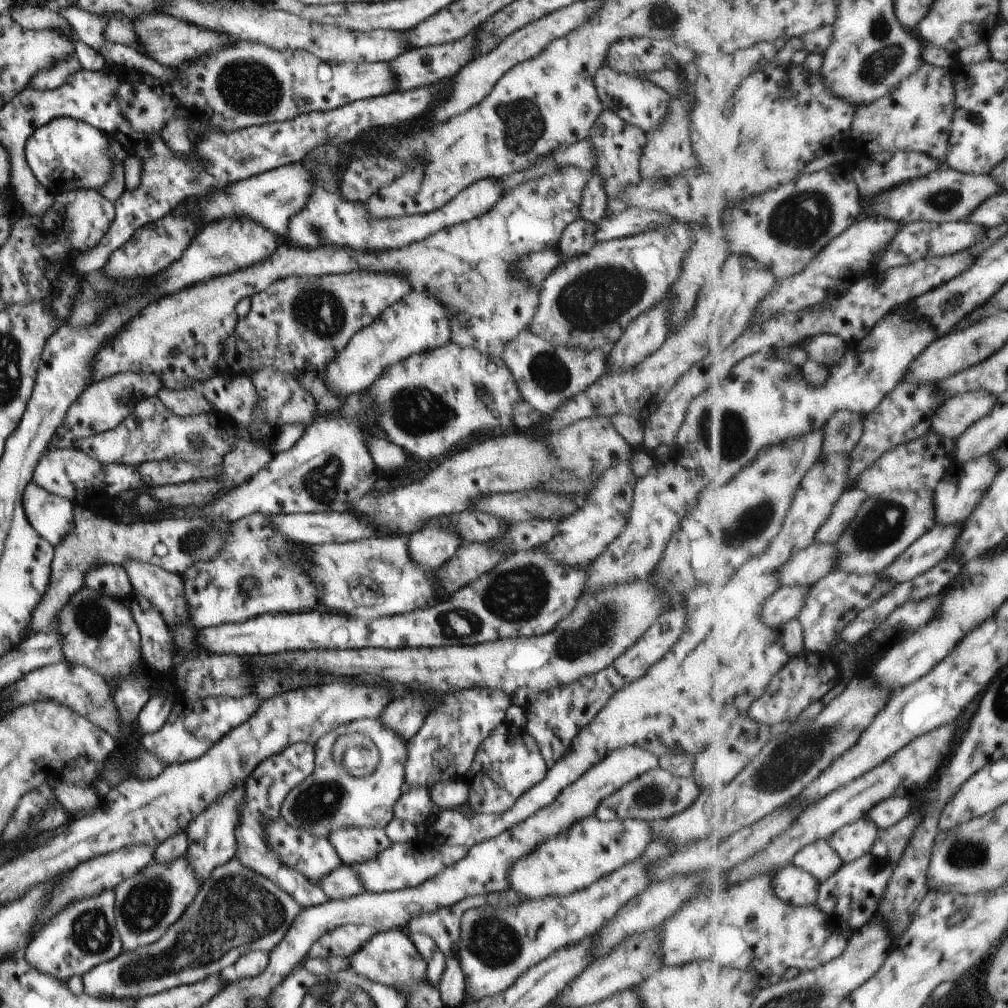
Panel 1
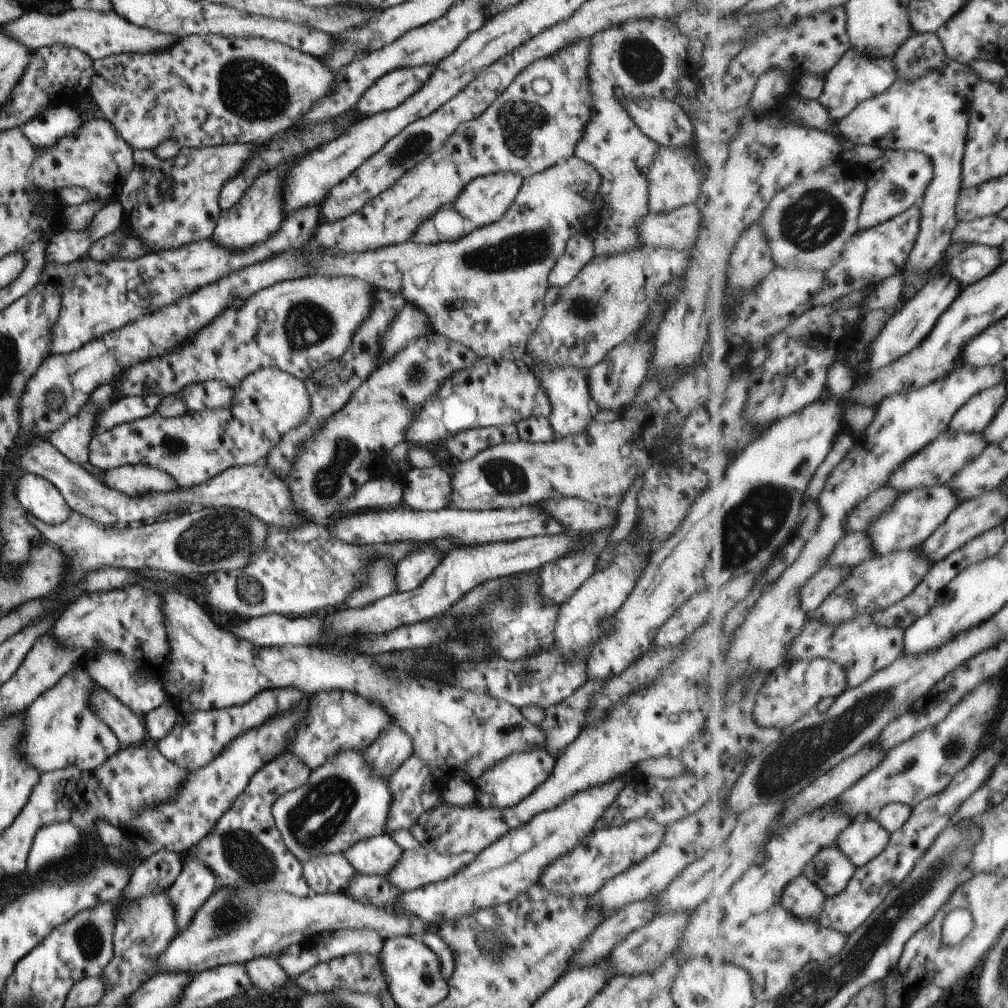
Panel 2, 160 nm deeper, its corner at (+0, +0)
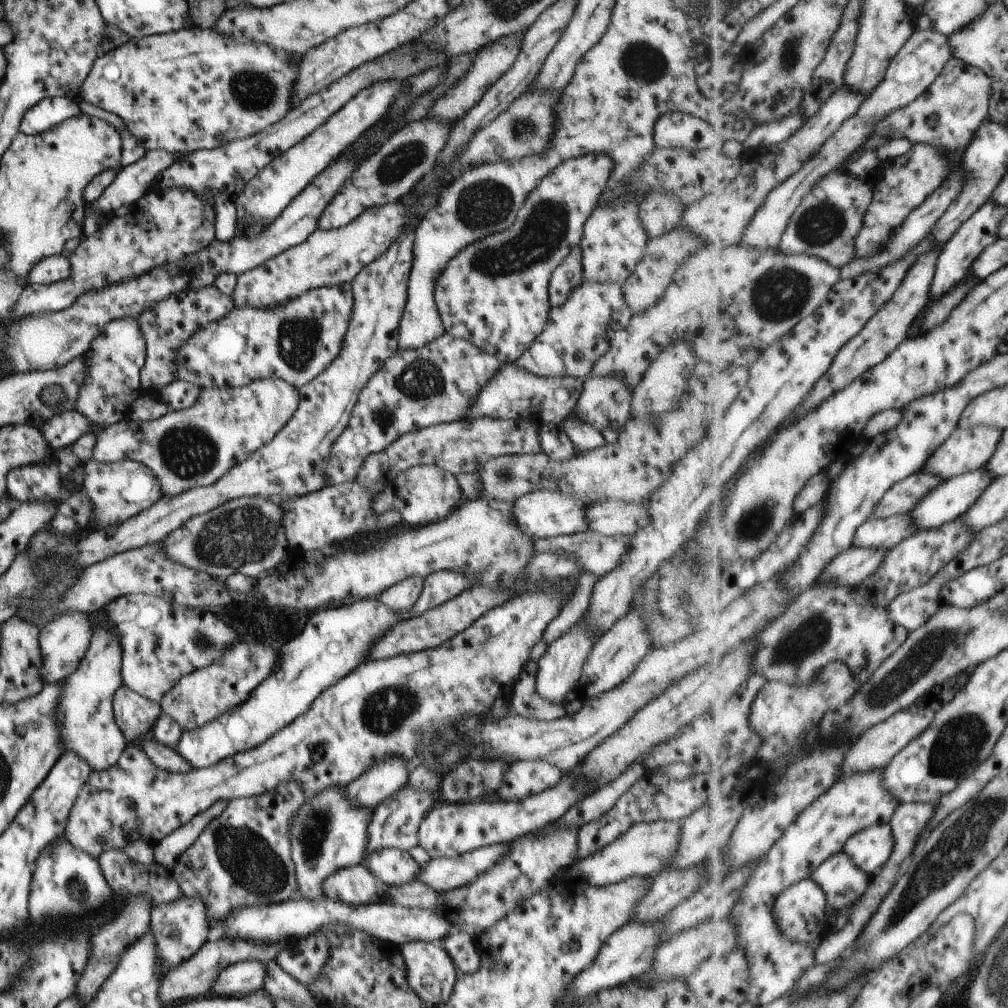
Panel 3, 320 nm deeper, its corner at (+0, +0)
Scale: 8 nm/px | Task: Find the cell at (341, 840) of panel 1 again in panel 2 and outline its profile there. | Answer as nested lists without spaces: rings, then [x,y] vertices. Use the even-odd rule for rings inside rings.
[[[382,833],[351,844],[342,856],[358,874],[385,876],[401,856],[399,846]]]

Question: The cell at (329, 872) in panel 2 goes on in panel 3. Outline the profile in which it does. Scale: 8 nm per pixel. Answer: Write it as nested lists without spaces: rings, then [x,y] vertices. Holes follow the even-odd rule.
[[[363,864],[339,869],[323,883],[325,897],[350,907],[390,902],[387,890],[388,885],[373,876]]]

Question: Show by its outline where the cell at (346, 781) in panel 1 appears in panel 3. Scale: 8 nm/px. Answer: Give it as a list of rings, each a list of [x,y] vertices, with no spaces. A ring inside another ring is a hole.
[[[331,787],[304,800],[289,827],[290,857],[299,898],[306,901],[325,898],[323,883],[330,874],[346,866],[362,864],[370,816],[371,809],[354,807],[344,797],[344,787]]]

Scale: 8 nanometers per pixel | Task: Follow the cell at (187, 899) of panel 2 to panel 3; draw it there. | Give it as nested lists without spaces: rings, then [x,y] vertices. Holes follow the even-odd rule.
[[[180,896],[172,903],[167,903],[153,907],[150,910],[149,929],[154,935],[154,945],[156,946],[156,957],[161,962],[161,972],[159,982],[171,968],[175,968],[184,960],[191,958],[199,947],[206,941],[208,924],[205,907],[199,899]]]

